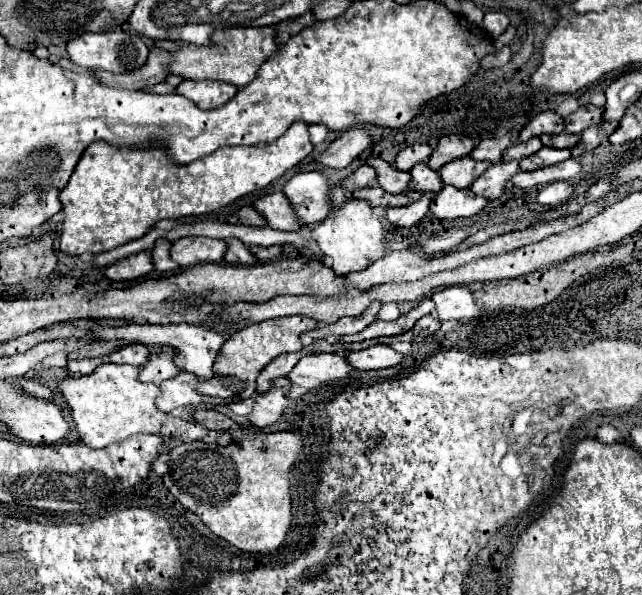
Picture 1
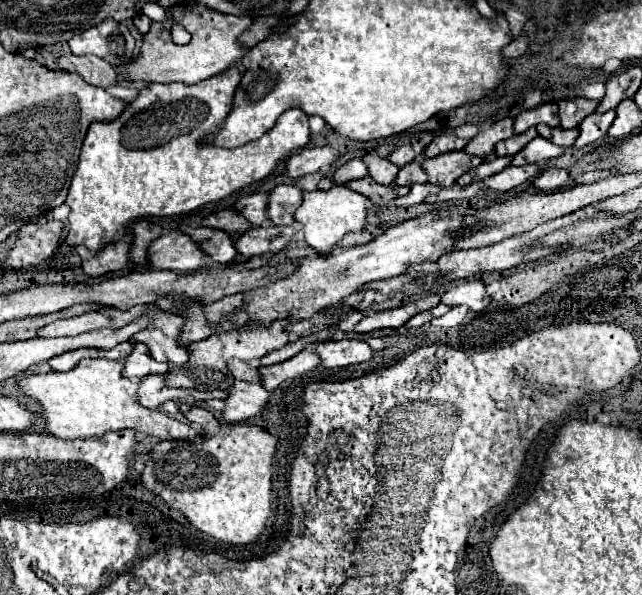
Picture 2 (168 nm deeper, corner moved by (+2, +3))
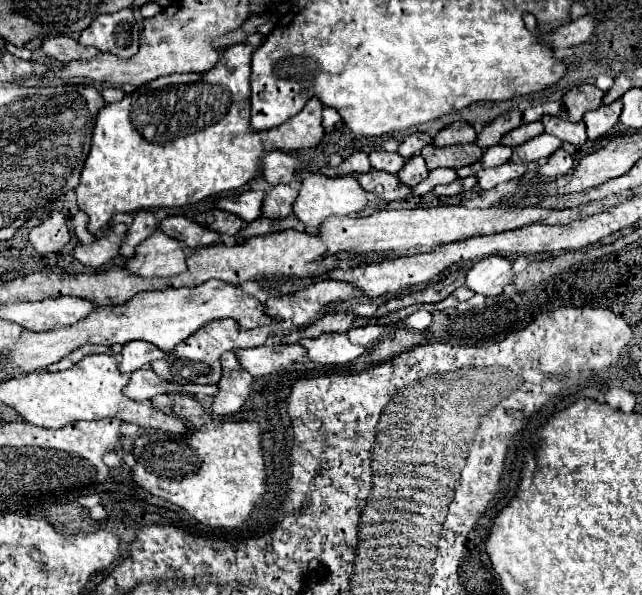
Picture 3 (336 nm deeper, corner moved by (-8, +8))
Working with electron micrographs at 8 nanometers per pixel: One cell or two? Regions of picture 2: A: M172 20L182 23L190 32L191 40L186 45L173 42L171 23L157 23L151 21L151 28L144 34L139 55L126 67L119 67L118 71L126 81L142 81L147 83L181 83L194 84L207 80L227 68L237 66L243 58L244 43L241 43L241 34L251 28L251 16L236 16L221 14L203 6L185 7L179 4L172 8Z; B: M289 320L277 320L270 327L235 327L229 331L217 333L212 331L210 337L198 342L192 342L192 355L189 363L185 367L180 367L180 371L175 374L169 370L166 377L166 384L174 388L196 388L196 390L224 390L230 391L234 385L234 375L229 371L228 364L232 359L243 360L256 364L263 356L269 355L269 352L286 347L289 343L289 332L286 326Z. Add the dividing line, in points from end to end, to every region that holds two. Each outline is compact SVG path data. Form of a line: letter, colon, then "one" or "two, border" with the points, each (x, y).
A: one
B: one

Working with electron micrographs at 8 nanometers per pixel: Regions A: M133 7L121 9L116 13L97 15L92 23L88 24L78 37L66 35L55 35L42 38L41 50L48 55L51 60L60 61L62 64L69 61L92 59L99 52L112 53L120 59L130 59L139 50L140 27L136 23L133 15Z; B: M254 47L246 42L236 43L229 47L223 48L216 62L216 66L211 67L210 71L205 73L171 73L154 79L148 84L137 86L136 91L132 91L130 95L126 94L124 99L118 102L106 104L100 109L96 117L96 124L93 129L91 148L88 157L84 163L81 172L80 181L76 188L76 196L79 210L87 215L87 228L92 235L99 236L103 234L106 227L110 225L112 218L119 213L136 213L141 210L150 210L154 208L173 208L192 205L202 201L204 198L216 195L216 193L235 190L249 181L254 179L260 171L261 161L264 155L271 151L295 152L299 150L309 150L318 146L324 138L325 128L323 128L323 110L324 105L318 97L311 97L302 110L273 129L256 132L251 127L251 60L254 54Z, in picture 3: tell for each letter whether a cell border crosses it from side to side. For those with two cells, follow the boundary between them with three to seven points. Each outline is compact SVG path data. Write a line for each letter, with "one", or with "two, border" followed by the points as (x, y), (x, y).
A: two, border (77, 37), (76, 39), (81, 44), (91, 45), (99, 51)
B: one

